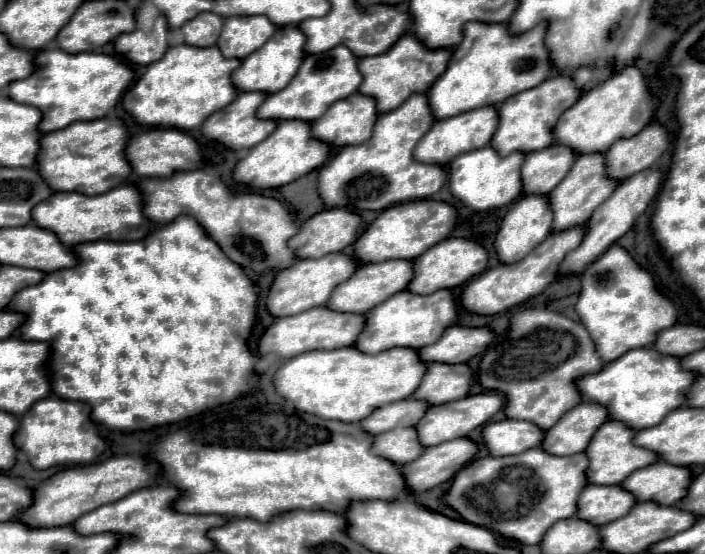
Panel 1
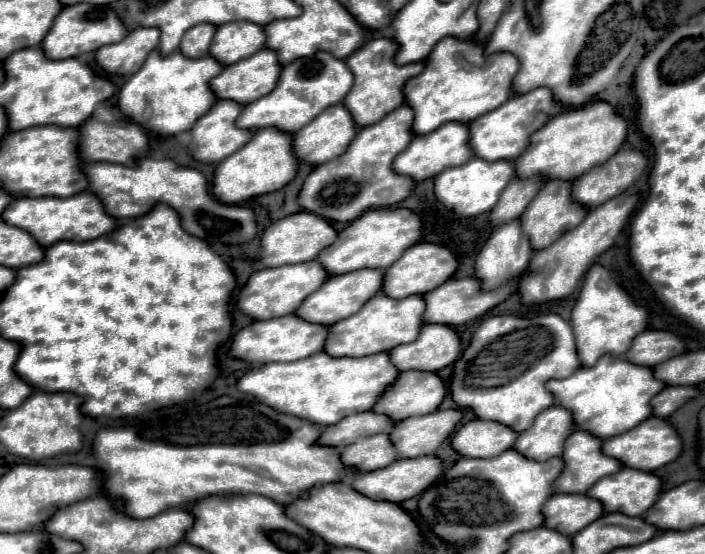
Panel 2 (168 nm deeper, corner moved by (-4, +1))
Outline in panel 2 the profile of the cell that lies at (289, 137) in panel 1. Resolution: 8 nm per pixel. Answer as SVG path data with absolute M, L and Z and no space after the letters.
M254 130L248 144L222 160L212 178L212 194L224 204L242 204L254 196L262 196L284 188L296 176L296 156L292 154L292 140L280 130Z

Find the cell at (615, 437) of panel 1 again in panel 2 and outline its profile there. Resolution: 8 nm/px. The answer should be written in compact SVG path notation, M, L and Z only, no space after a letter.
M574 430L564 440L560 458L564 462L564 474L556 478L556 492L562 494L584 494L600 478L622 470L616 458L602 452L602 440L582 430Z

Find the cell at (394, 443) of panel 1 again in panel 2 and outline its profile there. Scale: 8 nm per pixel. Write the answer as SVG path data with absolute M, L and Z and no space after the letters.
M376 434L342 448L340 460L346 468L354 468L356 472L362 474L392 464L396 460L396 452L386 434Z

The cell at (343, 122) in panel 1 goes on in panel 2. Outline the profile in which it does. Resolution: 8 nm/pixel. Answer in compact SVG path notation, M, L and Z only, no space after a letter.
M342 104L330 106L328 110L320 112L308 126L304 126L296 134L292 134L292 154L300 162L306 162L306 164L314 164L314 166L324 164L324 162L344 154L348 144L354 140L356 132L358 132L358 128L356 128L354 120L350 118L350 112Z

